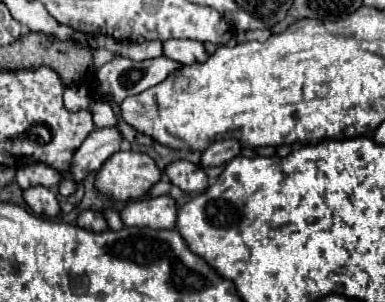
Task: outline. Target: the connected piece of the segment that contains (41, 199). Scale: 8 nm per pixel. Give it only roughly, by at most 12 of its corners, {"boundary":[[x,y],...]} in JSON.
{"boundary":[[30,187],[24,201],[36,215],[60,211],[56,195],[46,187]]}

